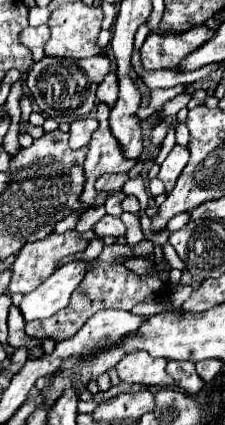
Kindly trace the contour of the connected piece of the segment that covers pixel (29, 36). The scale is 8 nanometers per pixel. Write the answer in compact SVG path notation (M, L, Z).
M47 24L37 26L37 28L27 26L27 28L19 34L19 40L21 40L21 44L25 44L25 46L33 52L33 60L37 62L37 60L41 60L41 58L45 56L43 46L45 46L47 40L49 40L49 26L47 26Z

